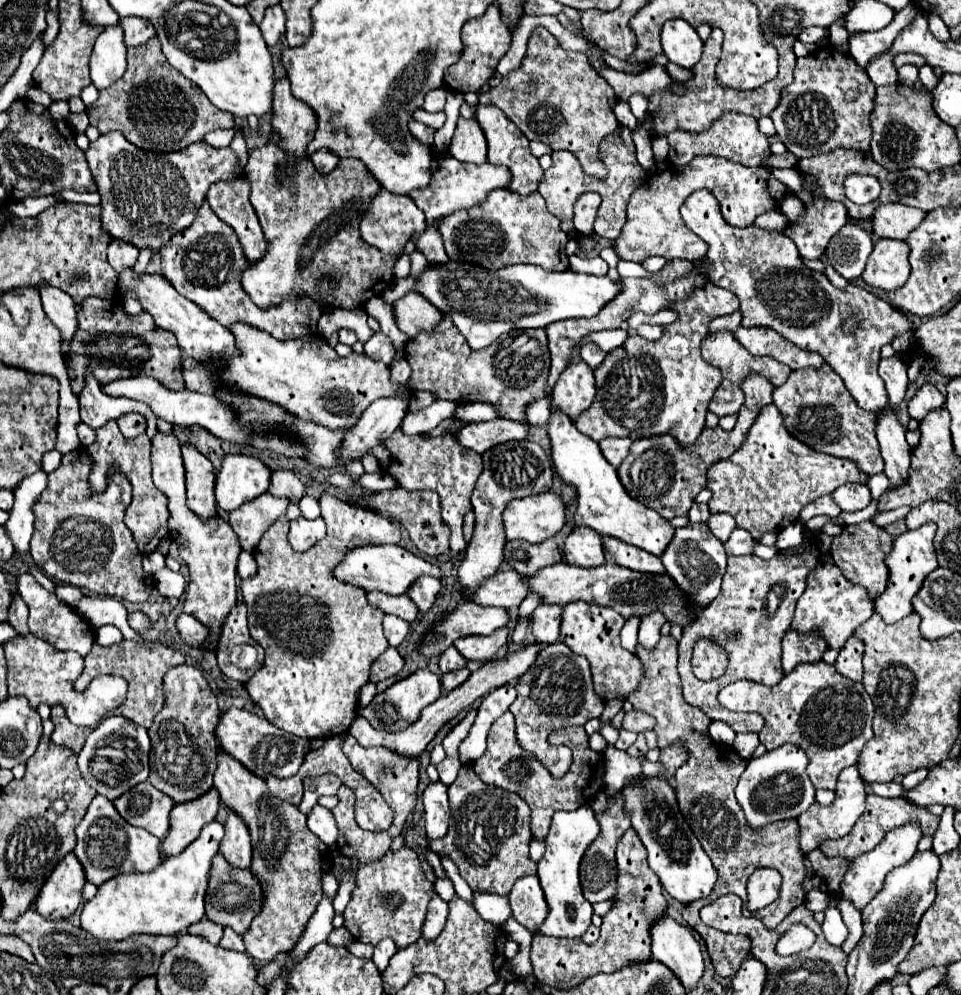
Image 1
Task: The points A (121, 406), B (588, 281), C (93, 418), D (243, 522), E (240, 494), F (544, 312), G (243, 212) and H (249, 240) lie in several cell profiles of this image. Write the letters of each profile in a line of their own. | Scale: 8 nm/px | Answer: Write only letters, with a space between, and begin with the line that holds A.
A C
B F
D
E
G H

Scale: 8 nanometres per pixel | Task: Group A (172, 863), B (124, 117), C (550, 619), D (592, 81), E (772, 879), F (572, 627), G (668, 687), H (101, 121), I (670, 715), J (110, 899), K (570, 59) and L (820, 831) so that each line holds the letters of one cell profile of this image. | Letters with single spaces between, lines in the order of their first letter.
A J
B H
C
D K
E
F
G I
L

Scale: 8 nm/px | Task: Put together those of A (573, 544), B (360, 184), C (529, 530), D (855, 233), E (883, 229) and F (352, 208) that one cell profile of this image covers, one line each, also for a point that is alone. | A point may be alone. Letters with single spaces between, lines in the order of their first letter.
A
B F
C
D
E

